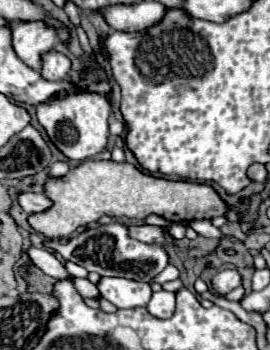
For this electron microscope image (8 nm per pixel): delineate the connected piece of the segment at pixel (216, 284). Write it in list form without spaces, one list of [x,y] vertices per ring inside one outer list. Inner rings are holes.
[[[227,269],[227,271],[219,271],[213,277],[213,291],[217,295],[225,295],[229,291],[233,291],[235,287],[241,285],[241,275],[235,269]]]

